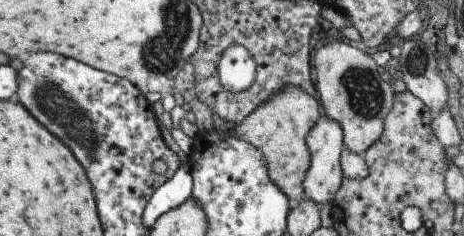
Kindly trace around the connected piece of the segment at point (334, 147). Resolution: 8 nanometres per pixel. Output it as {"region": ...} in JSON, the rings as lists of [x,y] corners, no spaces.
{"region":[[[320,113],[304,141],[310,156],[309,168],[303,177],[303,182],[301,182],[304,198],[313,200],[318,206],[331,203],[343,177],[339,166],[339,156],[342,155],[343,149],[343,128],[335,120]]]}

